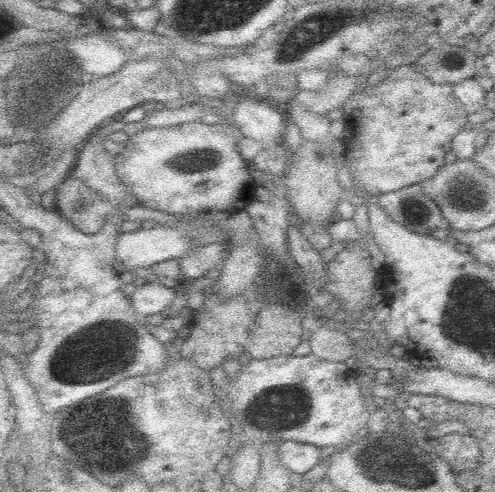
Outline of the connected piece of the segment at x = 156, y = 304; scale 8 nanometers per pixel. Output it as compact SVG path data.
M148 282L148 284L136 286L130 297L133 309L142 322L145 322L153 314L162 314L174 302L178 302L179 299L174 290L176 288L168 288L159 282Z

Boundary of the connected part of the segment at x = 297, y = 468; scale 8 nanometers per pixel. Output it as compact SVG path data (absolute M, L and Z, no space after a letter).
M286 440L278 450L280 450L278 452L280 461L294 474L304 474L312 470L320 460L320 446L314 446L314 444Z

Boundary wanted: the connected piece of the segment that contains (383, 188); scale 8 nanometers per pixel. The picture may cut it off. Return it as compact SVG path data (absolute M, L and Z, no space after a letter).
M411 65L398 66L378 84L358 88L341 104L339 110L347 122L344 173L350 193L368 194L374 198L380 194L396 192L412 184L430 181L446 164L446 154L452 148L454 136L469 127L470 117L464 103L454 95L453 85L433 83L421 72L414 70Z

